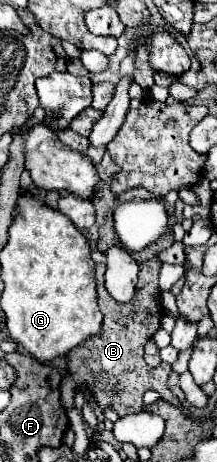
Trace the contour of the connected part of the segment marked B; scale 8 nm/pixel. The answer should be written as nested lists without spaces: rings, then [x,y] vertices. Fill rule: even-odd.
[[[150,259],[150,261],[140,265],[140,279],[138,279],[136,295],[126,305],[116,303],[108,295],[108,291],[104,287],[104,271],[106,271],[106,265],[98,263],[96,265],[96,281],[98,281],[98,305],[100,305],[100,311],[104,315],[102,329],[92,339],[86,339],[80,345],[80,351],[78,351],[78,347],[74,347],[74,351],[70,351],[66,355],[68,373],[60,383],[61,403],[69,412],[74,407],[74,397],[76,392],[80,390],[80,385],[87,385],[91,400],[98,404],[102,411],[107,407],[112,407],[118,413],[118,417],[124,417],[124,415],[143,410],[143,395],[150,387],[156,389],[164,399],[174,397],[166,385],[168,375],[170,375],[170,365],[160,365],[160,367],[152,369],[142,359],[142,349],[144,349],[146,341],[160,329],[160,319],[164,313],[160,307],[160,293],[162,291],[158,289],[160,261]],[[112,377],[118,377],[118,385],[122,385],[122,397],[118,397],[118,401],[114,401],[114,403],[108,401],[108,397],[110,397],[108,389],[110,389]]]

